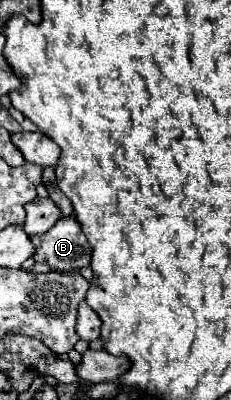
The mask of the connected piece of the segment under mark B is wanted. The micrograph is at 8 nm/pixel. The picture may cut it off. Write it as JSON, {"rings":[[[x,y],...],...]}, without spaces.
{"rings":[[[74,215],[60,219],[52,229],[34,235],[34,259],[48,263],[56,271],[78,271],[90,265],[90,243]]]}

